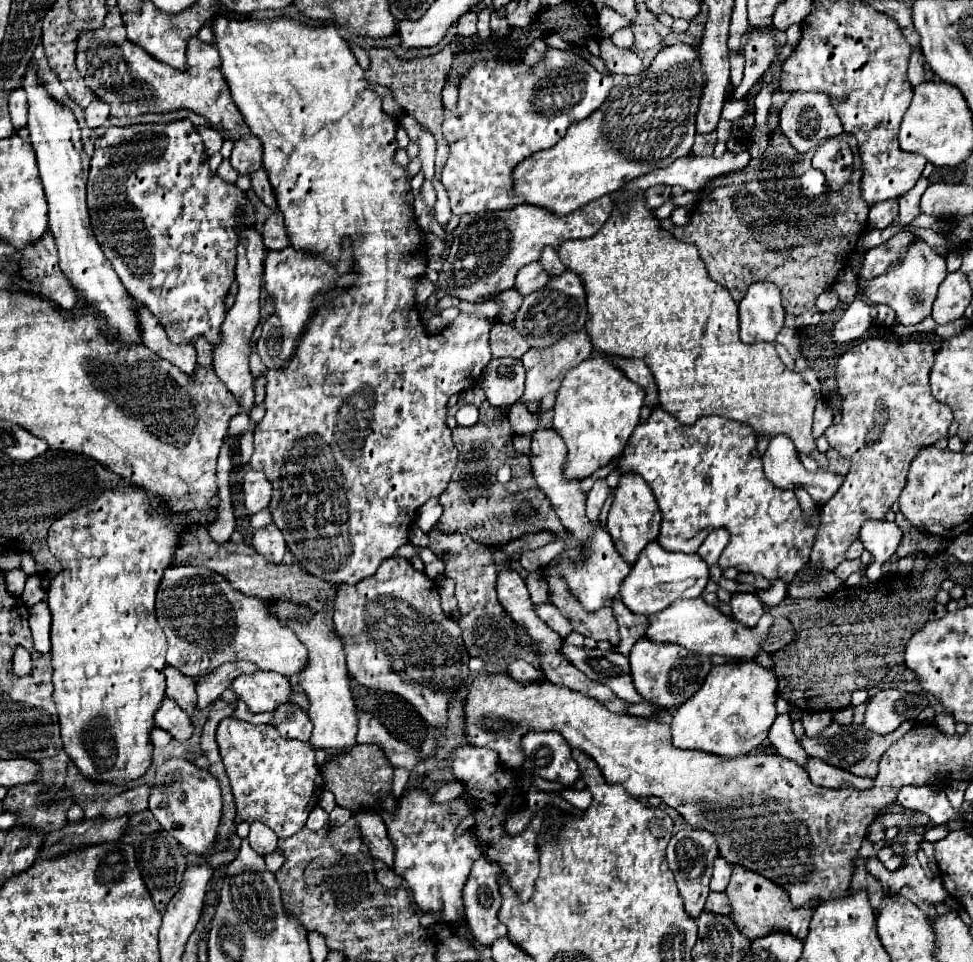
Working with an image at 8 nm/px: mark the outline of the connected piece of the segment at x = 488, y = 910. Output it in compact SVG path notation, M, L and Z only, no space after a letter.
M482 855L474 861L470 877L462 891L466 923L474 939L482 945L492 945L494 939L506 933L506 925L498 919L500 891L498 891L498 869Z

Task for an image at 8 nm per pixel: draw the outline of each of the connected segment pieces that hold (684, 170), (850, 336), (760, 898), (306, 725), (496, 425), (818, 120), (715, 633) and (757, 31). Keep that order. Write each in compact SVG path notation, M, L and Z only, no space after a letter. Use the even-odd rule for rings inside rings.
M746 149L736 153L736 155L732 151L726 151L718 159L698 157L698 155L690 153L684 157L678 157L674 163L670 163L664 169L656 169L652 173L636 177L624 189L634 195L640 189L648 189L652 185L666 183L666 185L680 185L686 191L700 191L714 177L744 169L744 165L748 165L748 161L750 161L750 155Z
M854 299L850 307L844 311L840 321L834 325L832 339L834 343L850 343L860 339L866 329L872 325L870 305L864 299Z
M732 865L732 877L730 877L730 883L726 887L726 895L732 903L730 917L746 937L762 937L764 933L770 933L776 929L776 931L788 931L794 937L804 939L806 933L809 932L814 905L809 909L792 907L788 893L782 887L778 887L770 879L766 879L766 877L746 869L746 867Z
M282 703L272 711L272 727L288 739L298 739L298 741L308 741L312 733L312 721L308 719L306 711L294 703Z
M488 403L480 409L480 421L474 427L456 427L452 429L452 439L458 449L458 465L454 471L454 477L450 479L448 489L438 497L440 505L444 507L444 513L440 517L440 529L444 533L460 531L470 535L474 541L492 545L492 543L510 543L516 537L522 537L524 533L536 533L540 529L554 531L558 537L566 535L566 529L562 527L558 515L554 513L548 497L534 487L532 481L524 479L524 473L518 469L514 471L514 479L508 483L500 483L496 477L496 471L502 465L510 465L514 461L514 447L512 447L512 429L508 419L500 417L500 411L490 407ZM534 489L534 493L530 493ZM524 493L530 493L530 503L538 509L538 521L514 521L510 513L514 513L514 505L522 501Z
M798 91L798 93L790 95L790 99L786 101L786 105L780 111L780 129L800 153L808 153L822 139L834 137L844 131L838 115L836 115L836 109L832 107L830 97L826 93L814 93L814 91L802 91L802 93Z
M682 599L670 605L670 609L664 609L662 613L648 617L650 627L646 631L648 639L656 643L676 643L682 645L694 653L700 655L724 655L734 659L754 659L758 653L762 653L762 643L768 639L770 629L774 625L774 617L770 613L764 613L758 621L758 625L748 627L736 621L730 615L724 615L714 605L708 605L704 599Z
M754 27L746 35L746 45L744 45L746 69L742 83L734 91L734 99L742 99L750 91L750 87L764 75L764 71L770 67L776 55L778 55L778 47L774 43L774 29Z

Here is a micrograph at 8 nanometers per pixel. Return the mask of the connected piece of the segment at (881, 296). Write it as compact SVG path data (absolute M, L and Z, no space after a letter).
M918 241L910 247L906 257L900 265L890 267L882 277L876 277L870 285L866 285L864 295L872 303L884 303L894 309L898 323L902 325L916 325L922 319L926 319L932 311L934 297L938 293L938 285L946 277L946 259L938 255L932 247L928 247L924 241Z

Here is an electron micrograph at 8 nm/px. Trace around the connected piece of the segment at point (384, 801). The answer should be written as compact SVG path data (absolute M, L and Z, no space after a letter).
M356 743L350 751L332 755L320 767L320 773L324 777L324 785L336 795L336 803L350 809L350 811L362 809L362 805L370 805L370 809L394 807L394 799L392 799L392 765L386 759L386 753L374 743L370 743L370 745Z

